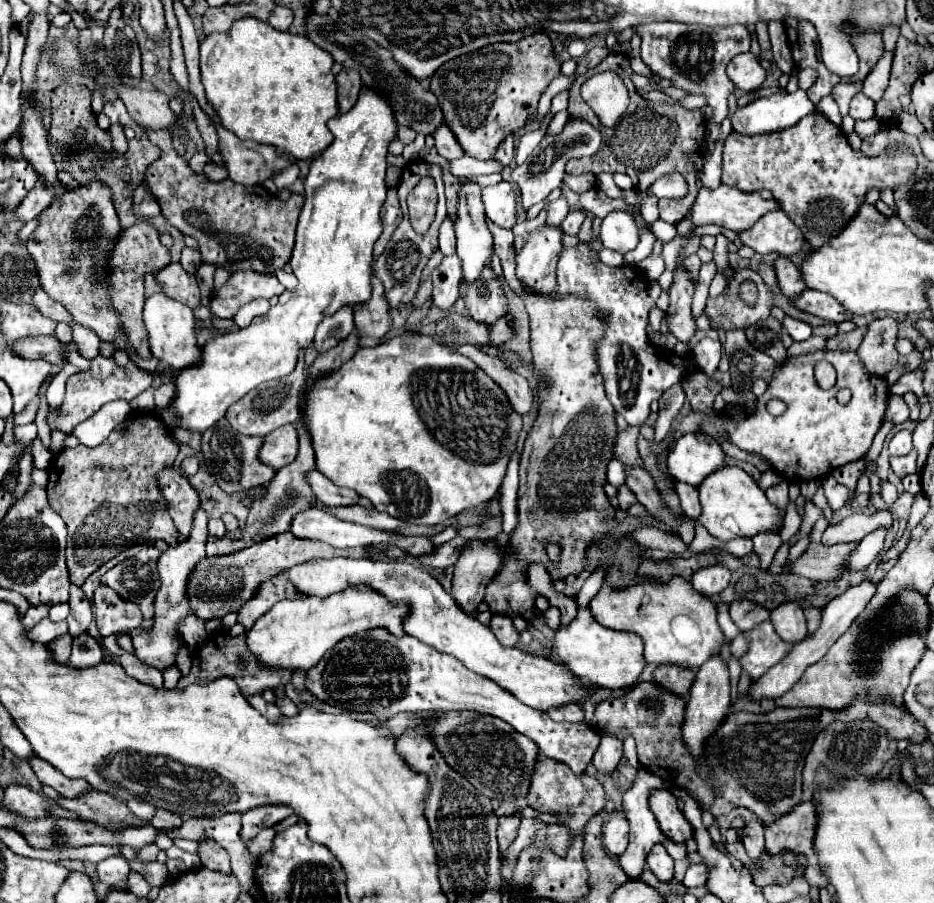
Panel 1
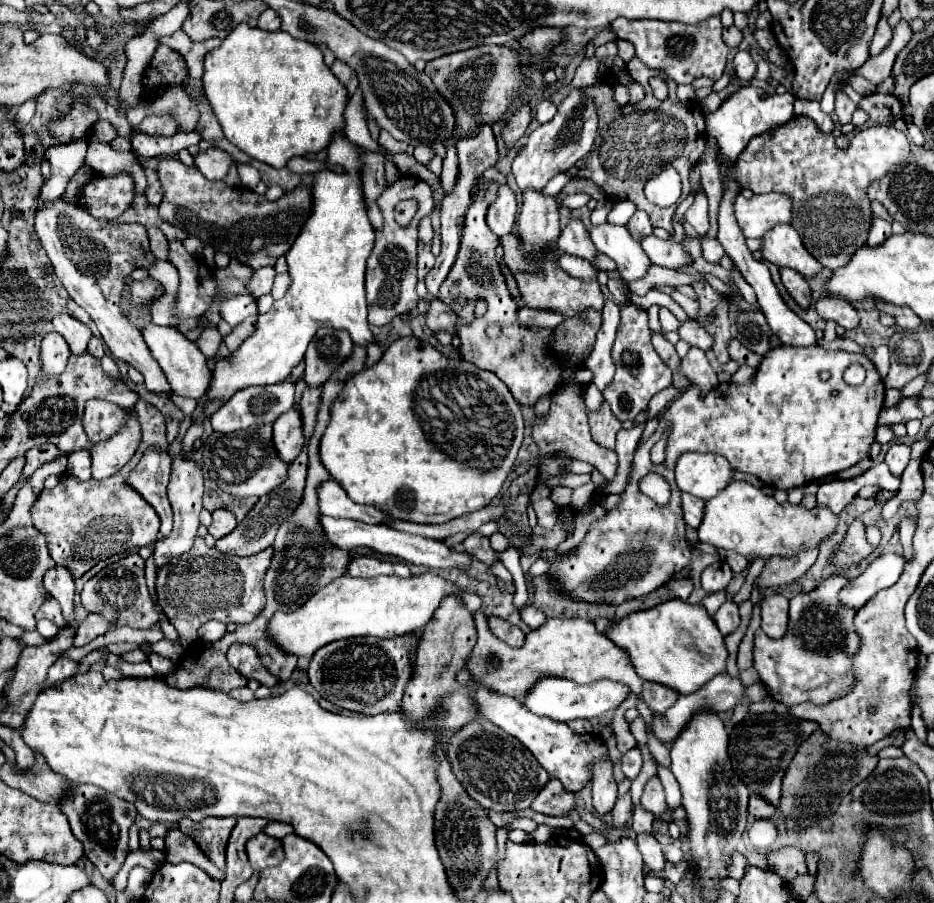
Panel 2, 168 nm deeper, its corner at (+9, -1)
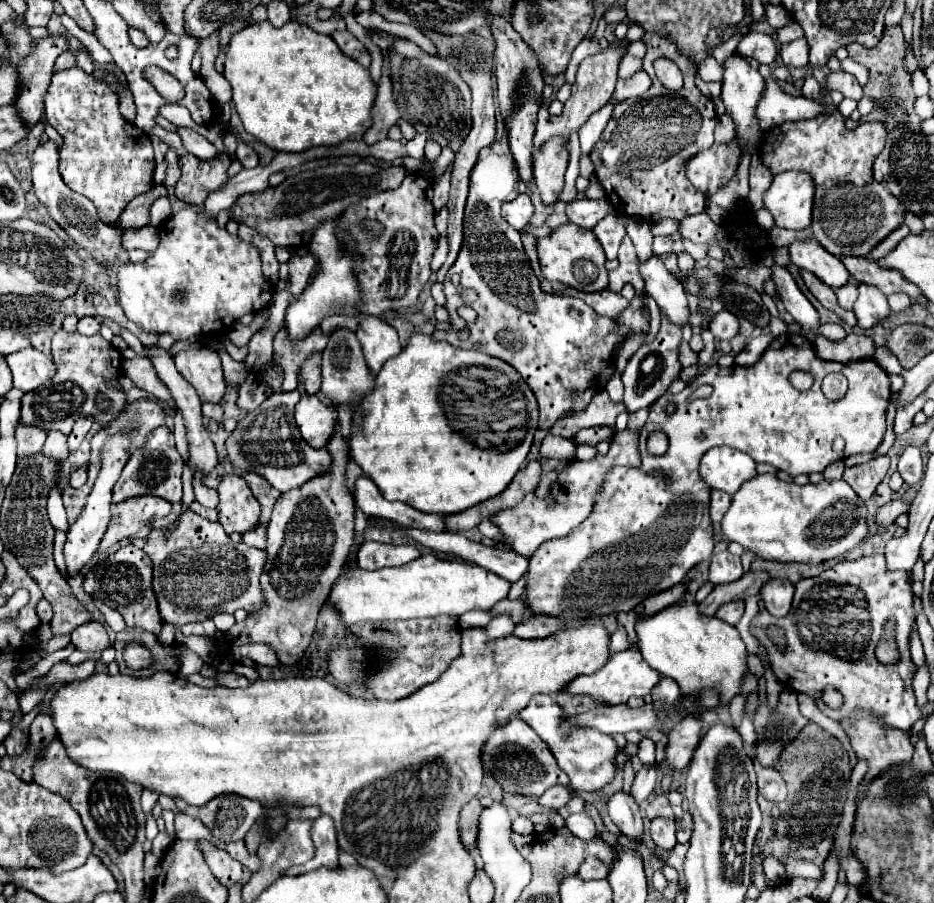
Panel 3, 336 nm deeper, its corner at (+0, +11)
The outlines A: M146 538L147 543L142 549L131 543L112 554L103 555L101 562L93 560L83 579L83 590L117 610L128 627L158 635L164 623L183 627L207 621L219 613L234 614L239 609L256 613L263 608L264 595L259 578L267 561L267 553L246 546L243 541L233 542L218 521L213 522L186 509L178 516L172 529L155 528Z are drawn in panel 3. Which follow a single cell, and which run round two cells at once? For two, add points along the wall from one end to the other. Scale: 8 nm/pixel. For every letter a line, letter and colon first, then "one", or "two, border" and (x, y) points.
A: two, border (143, 549), (152, 565), (152, 591), (155, 594), (157, 611), (164, 622)

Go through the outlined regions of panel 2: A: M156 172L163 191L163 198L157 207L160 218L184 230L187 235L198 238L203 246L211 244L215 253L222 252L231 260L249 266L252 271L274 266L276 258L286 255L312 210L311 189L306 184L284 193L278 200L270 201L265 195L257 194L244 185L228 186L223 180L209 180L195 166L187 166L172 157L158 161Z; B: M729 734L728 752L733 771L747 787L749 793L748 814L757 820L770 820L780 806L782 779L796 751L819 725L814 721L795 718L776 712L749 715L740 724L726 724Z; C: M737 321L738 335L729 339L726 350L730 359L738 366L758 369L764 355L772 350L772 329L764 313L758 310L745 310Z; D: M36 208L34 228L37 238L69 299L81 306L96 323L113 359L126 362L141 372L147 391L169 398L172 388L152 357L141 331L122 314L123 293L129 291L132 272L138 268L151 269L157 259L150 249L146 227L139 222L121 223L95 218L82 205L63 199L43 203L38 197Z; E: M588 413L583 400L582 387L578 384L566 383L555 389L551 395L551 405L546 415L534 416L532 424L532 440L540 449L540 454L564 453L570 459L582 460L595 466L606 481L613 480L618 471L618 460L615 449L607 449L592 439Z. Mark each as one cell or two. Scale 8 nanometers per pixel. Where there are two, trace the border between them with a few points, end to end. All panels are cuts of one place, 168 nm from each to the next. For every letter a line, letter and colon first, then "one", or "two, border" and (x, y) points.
A: one
B: two, border (749, 795), (751, 793), (760, 795), (776, 809)
C: two, border (735, 338), (752, 352), (763, 356)
D: one
E: one

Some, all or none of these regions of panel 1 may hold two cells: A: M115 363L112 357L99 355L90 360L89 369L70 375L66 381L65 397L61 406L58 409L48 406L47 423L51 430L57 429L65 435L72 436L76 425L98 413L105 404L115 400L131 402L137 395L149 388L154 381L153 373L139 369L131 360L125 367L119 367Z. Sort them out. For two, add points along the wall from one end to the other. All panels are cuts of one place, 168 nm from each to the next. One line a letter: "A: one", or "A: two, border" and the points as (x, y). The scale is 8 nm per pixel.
A: one

